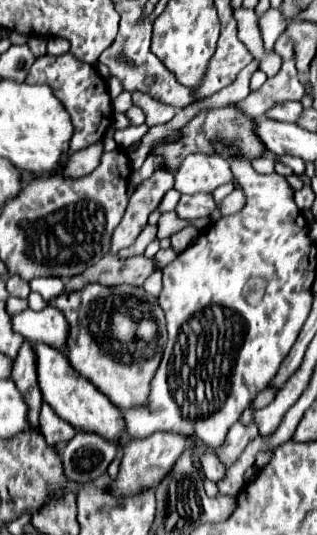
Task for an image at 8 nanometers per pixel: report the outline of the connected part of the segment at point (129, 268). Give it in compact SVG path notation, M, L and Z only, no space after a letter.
M105 255L99 263L91 265L85 269L85 273L71 277L65 283L65 291L81 291L89 283L99 283L105 287L115 287L115 285L143 285L145 279L157 271L157 261L155 259L145 259L143 255L139 257L129 257L121 261L115 255Z

